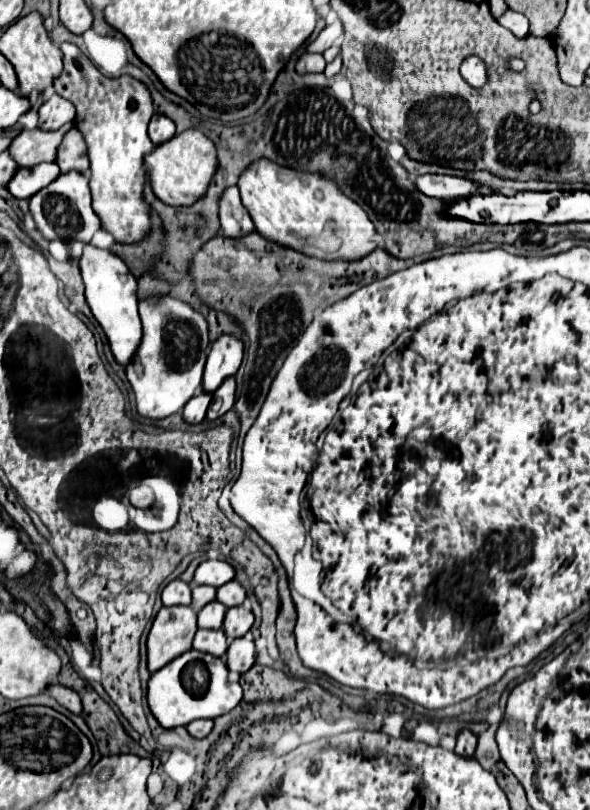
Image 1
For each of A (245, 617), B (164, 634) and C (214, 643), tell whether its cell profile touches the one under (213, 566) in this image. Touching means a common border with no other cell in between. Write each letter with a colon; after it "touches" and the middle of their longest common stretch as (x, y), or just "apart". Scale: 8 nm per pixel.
A: apart
B: apart
C: apart

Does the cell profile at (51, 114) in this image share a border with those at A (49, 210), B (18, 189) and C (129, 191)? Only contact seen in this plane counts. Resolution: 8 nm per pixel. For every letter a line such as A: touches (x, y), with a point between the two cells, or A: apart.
A: apart
B: apart
C: touches (68, 101)

